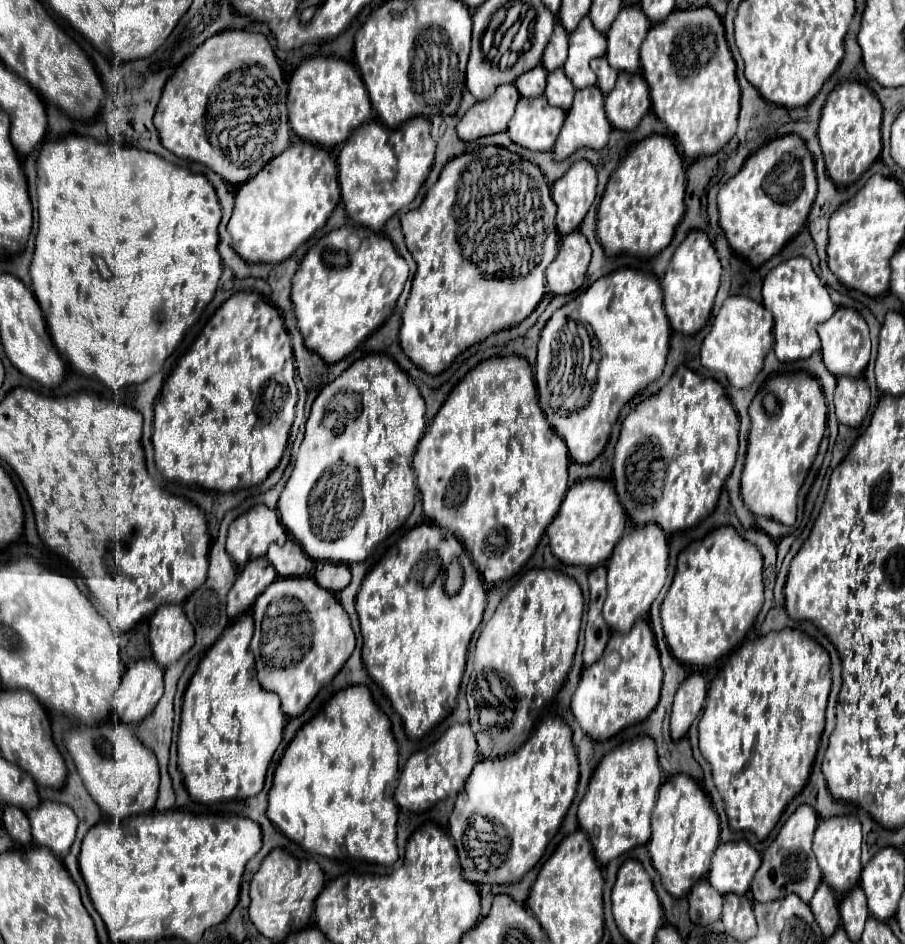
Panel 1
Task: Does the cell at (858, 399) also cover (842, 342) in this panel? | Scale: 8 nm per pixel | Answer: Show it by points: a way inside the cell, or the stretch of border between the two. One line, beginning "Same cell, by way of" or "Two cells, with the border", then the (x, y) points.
Two cells, with the border (837, 378), (843, 376), (853, 378), (862, 377)

